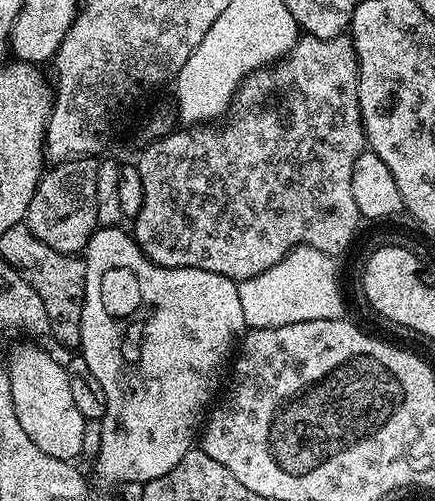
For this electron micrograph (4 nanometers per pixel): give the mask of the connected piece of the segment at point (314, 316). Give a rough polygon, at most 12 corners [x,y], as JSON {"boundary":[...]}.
{"boundary":[[294,248],[240,281],[246,325],[340,320],[334,257]]}

